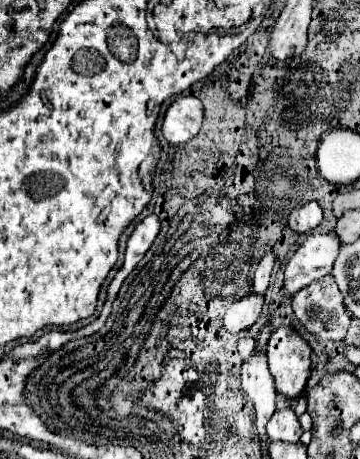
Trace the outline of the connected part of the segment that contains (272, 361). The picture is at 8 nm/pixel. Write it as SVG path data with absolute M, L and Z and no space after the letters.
M279 327L269 337L267 355L277 393L295 399L305 389L311 371L309 343L293 327Z

